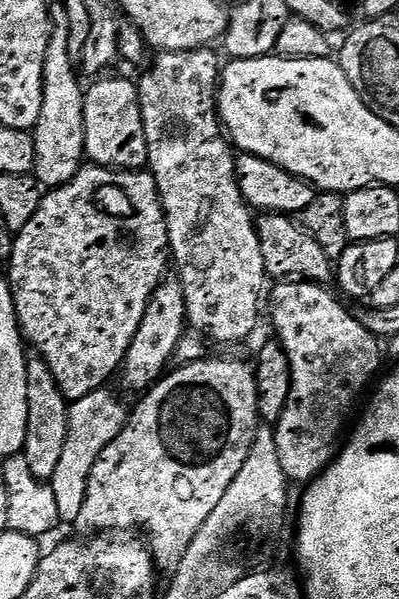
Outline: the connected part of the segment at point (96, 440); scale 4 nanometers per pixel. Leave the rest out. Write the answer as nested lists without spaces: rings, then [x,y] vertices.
[[[108,388],[96,389],[91,395],[72,402],[69,406],[69,422],[67,423],[67,444],[63,446],[63,455],[59,458],[59,467],[55,467],[55,475],[51,482],[51,498],[59,503],[61,521],[76,523],[79,511],[83,507],[83,499],[87,495],[87,479],[91,475],[91,467],[99,459],[99,455],[123,431],[127,420],[127,405],[120,401]]]

